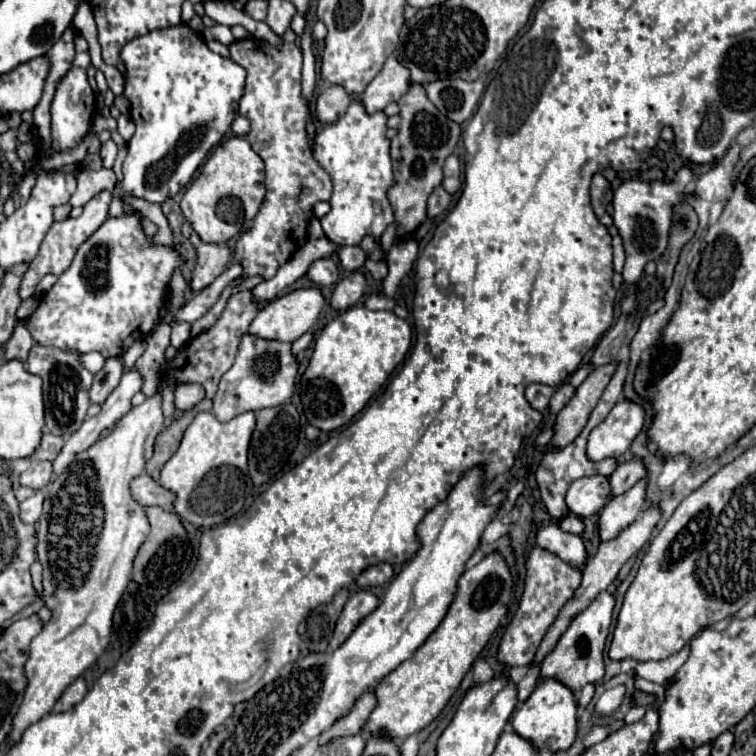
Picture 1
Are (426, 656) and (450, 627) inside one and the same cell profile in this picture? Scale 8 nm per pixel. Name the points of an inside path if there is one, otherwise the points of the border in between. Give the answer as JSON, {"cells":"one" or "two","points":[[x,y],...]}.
{"cells":"one","points":[[438,643]]}

